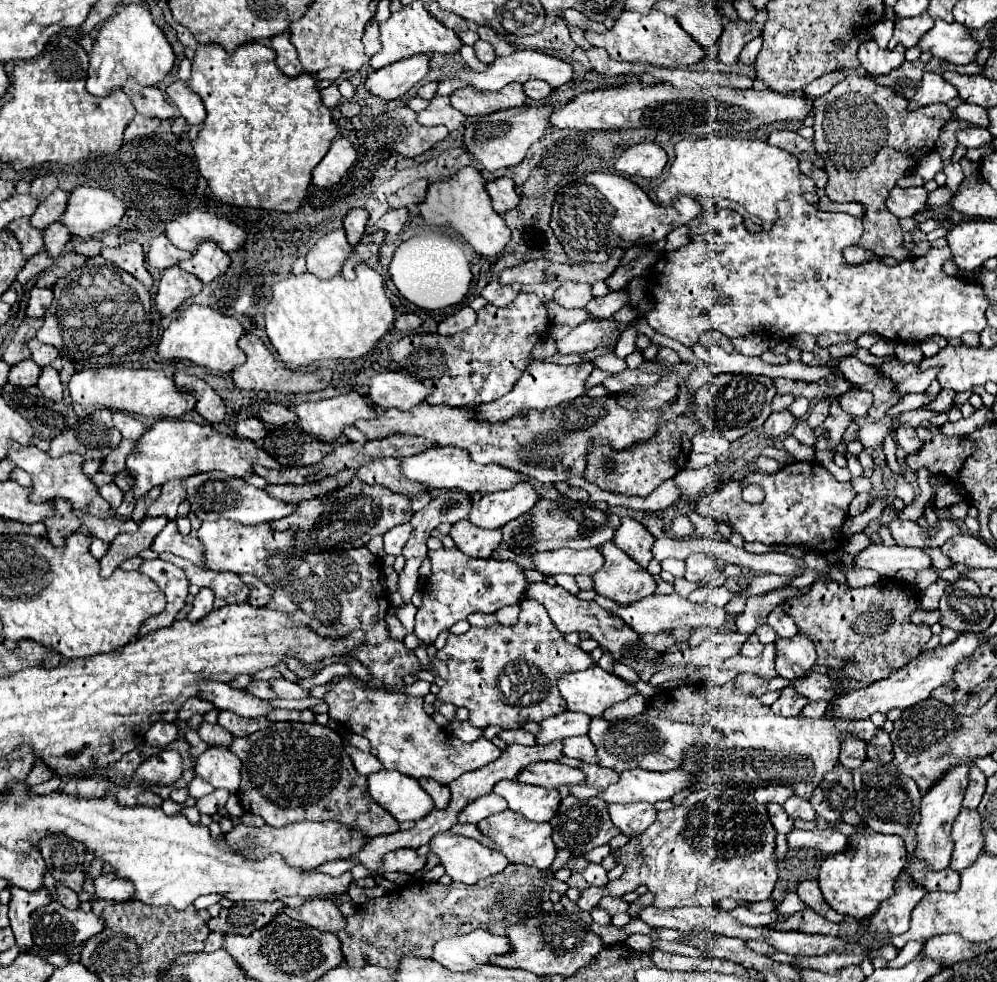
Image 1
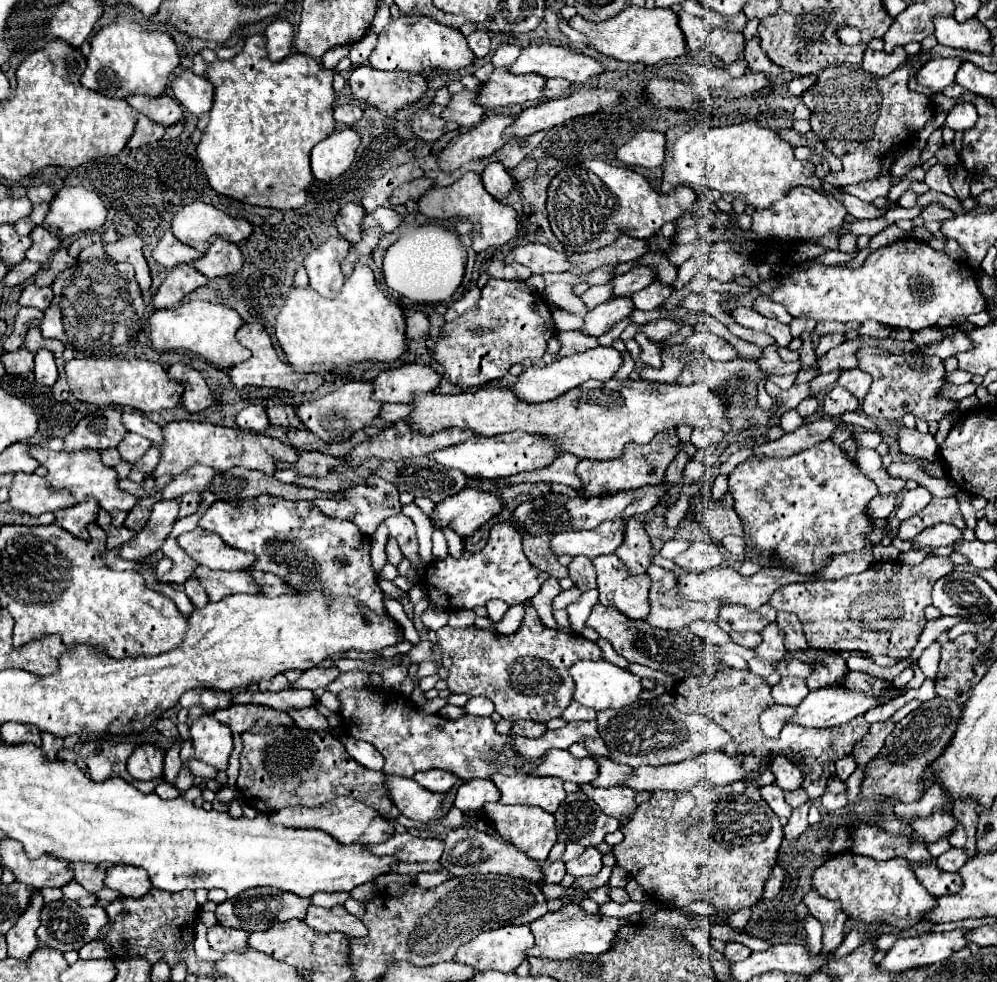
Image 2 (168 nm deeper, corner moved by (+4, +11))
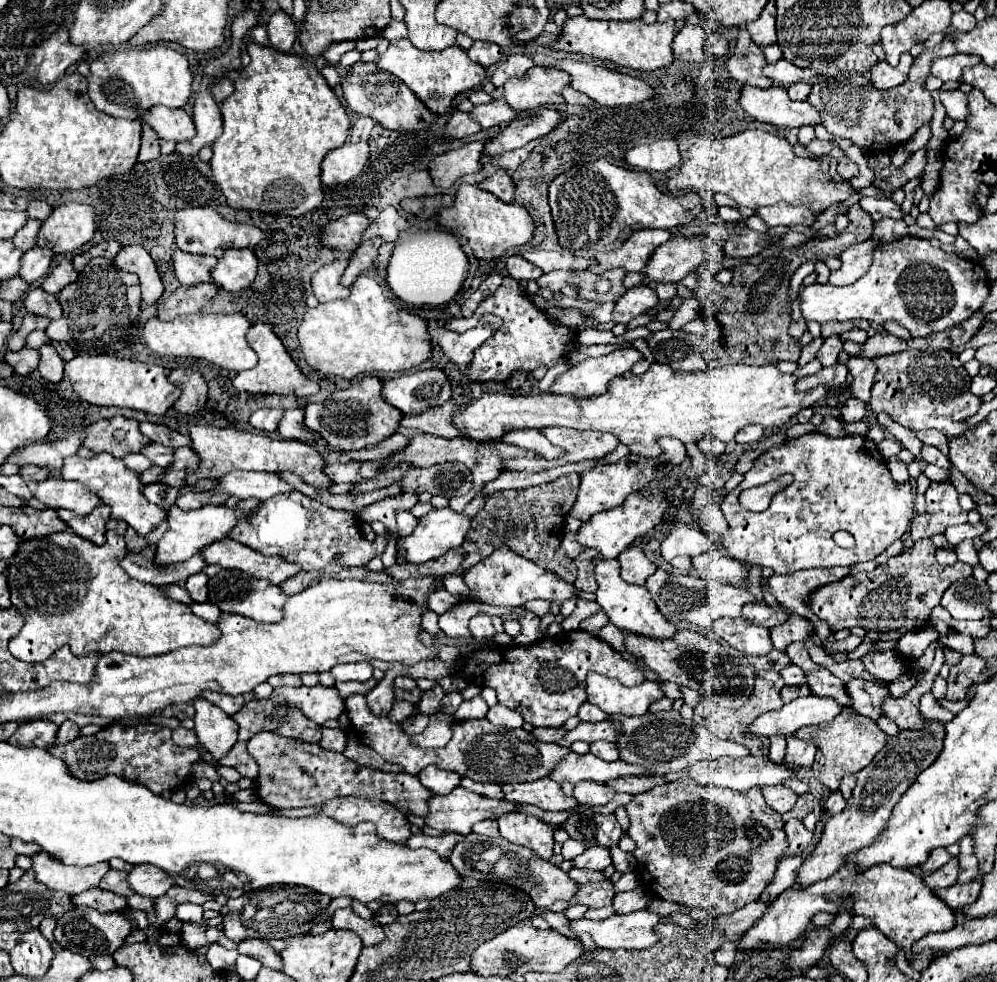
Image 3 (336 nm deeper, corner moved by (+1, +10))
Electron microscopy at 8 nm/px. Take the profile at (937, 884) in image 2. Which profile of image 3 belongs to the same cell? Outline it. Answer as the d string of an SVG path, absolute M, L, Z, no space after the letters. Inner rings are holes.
M973 880L967 884L955 884L955 886L949 886L943 890L935 890L935 896L951 894L949 898L943 898L943 902L947 902L955 910L955 908L961 908L965 904L975 902L979 896L979 890L981 890L981 880Z

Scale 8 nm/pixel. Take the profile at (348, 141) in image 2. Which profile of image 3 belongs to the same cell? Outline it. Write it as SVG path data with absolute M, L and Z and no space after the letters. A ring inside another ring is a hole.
M345 142L343 146L331 150L321 162L321 180L325 186L343 184L355 178L363 164L369 160L367 142Z

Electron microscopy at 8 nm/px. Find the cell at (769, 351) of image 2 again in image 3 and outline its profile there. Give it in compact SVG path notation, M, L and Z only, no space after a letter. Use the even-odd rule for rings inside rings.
M655 362L641 376L613 378L609 390L599 396L575 400L571 396L557 394L515 396L491 392L469 402L467 406L459 406L451 420L457 430L475 440L499 440L511 430L539 430L545 426L611 432L629 448L631 454L653 458L661 454L657 446L657 438L661 436L673 436L687 444L713 434L719 440L729 442L747 424L781 428L799 410L821 402L827 392L827 386L817 386L799 394L795 390L795 382L797 380L791 374L779 372L773 364L721 366L705 372L675 372L667 364Z

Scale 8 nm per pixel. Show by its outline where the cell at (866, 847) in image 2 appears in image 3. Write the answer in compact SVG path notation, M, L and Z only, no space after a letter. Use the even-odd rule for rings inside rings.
M939 848L939 850L931 850L931 858L927 858L927 862L923 864L923 866L917 866L917 870L921 872L921 874L925 874L925 872L935 872L935 870L939 870L945 862L949 862L951 860L951 856L949 856L949 852L945 850L945 848Z

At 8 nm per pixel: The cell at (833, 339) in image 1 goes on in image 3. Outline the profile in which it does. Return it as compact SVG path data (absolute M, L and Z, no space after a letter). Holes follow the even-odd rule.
M827 322L821 326L821 336L829 338L833 334L843 334L843 332L849 332L853 328L857 328L855 322Z

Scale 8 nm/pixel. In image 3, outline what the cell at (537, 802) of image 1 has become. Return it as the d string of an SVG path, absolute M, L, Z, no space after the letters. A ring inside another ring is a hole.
M551 778L527 782L527 784L503 784L505 800L509 802L527 802L535 804L543 810L559 812L559 810L571 810L577 806L575 798L569 798L563 794L561 786L553 782Z

